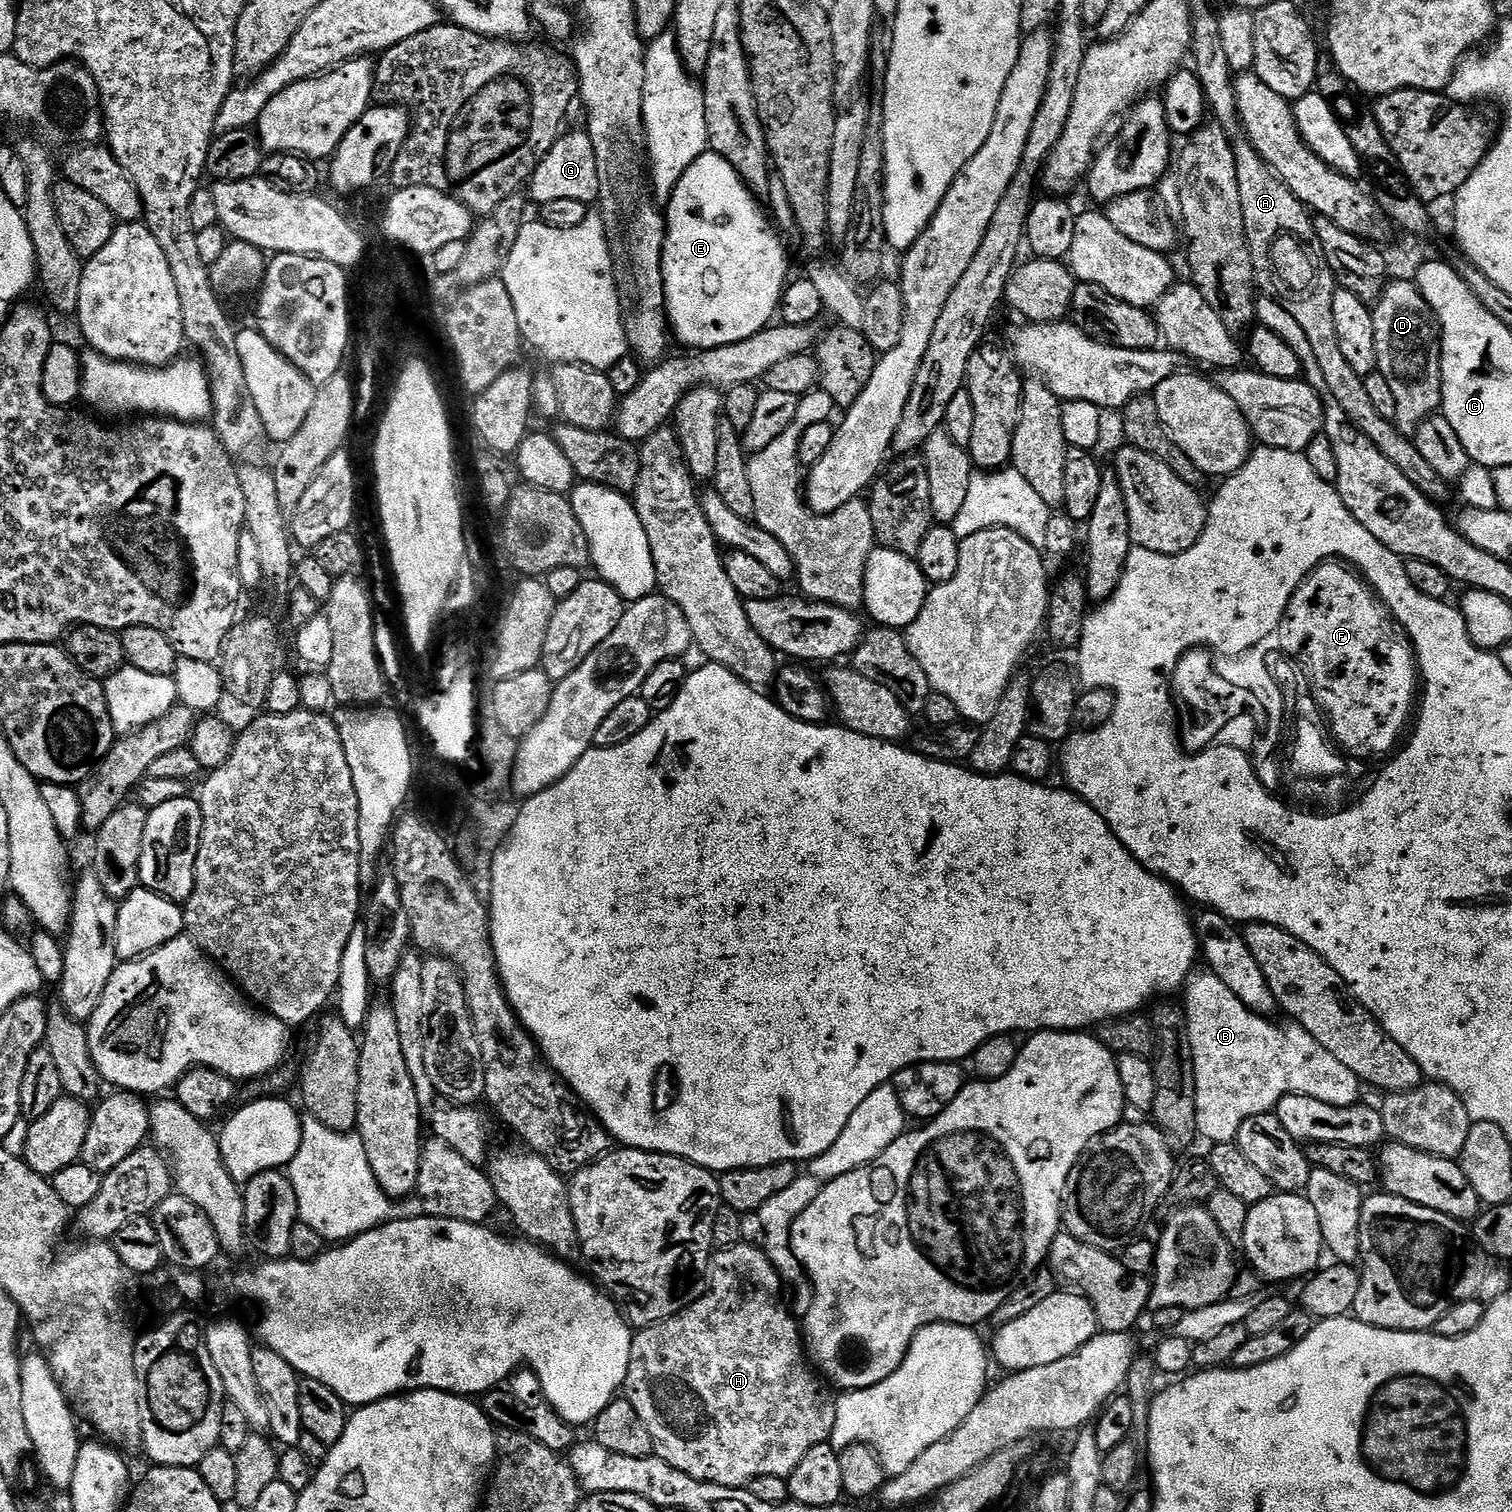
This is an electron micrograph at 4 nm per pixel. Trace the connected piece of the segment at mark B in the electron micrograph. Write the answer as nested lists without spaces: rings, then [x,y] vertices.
[[[1211,970],[1193,971],[1183,989],[1184,1024],[1188,1049],[1192,1051],[1192,1073],[1196,1083],[1196,1132],[1212,1140],[1213,1145],[1231,1144],[1238,1134],[1238,1126],[1246,1118],[1254,1118],[1263,1112],[1272,1112],[1277,1102],[1287,1096],[1305,1096],[1318,1098],[1326,1106],[1348,1108],[1361,1099],[1362,1082],[1354,1070],[1346,1070],[1330,1050],[1322,1047],[1310,1033],[1299,1026],[1279,1028],[1266,1016],[1251,1012],[1234,993],[1226,990],[1222,982]]]

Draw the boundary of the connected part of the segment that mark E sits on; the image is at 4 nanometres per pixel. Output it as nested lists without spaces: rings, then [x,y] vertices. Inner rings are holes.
[[[711,150],[701,154],[685,170],[667,200],[664,252],[660,255],[660,265],[662,266],[662,278],[664,279],[664,311],[667,323],[670,325],[674,336],[676,332],[677,338],[688,347],[685,348],[688,350],[717,348],[734,342],[742,342],[746,338],[754,338],[754,334],[758,334],[763,328],[767,328],[773,323],[780,307],[780,295],[784,292],[786,281],[789,279],[788,256],[784,253],[784,244],[780,241],[779,234],[772,229],[772,224],[768,221],[767,214],[760,209],[761,201],[750,191],[747,184],[744,183],[744,179],[736,173],[734,166],[730,166],[730,162],[726,162],[726,158],[722,158],[717,152]]]

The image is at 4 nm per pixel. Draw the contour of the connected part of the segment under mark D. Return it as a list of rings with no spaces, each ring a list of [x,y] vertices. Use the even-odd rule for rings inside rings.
[[[1411,279],[1385,283],[1384,289],[1371,305],[1372,337],[1376,351],[1376,371],[1381,372],[1390,382],[1390,391],[1394,393],[1396,431],[1403,436],[1415,437],[1418,426],[1441,407],[1442,378],[1440,377],[1440,333],[1432,308],[1422,298],[1419,288]]]

